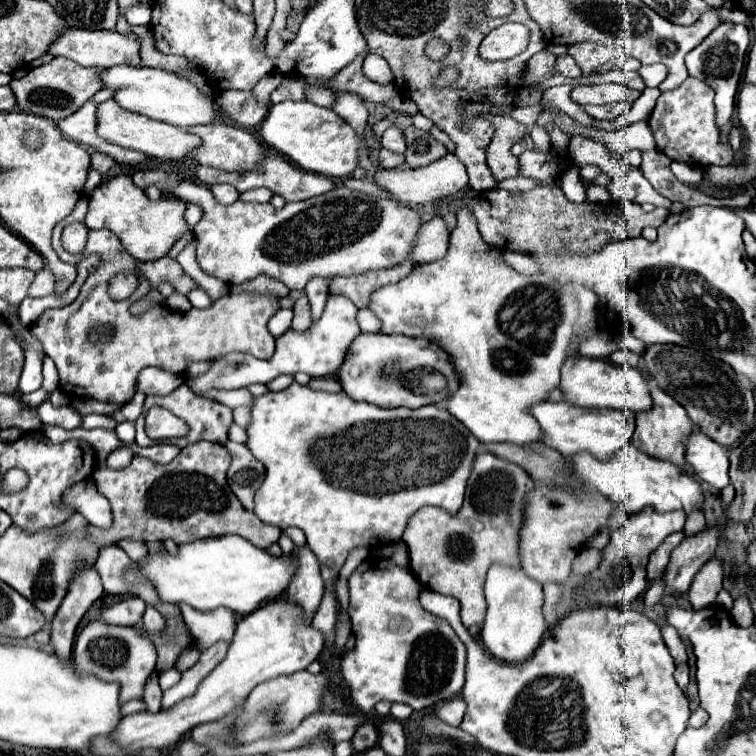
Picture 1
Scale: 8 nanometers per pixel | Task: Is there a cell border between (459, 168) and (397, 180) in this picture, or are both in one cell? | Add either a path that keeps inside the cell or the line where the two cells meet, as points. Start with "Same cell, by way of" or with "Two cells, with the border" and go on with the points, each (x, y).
Same cell, by way of (428, 183)

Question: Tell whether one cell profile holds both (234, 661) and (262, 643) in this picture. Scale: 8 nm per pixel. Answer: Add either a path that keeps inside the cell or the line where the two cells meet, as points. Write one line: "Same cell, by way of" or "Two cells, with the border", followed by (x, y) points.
Same cell, by way of (246, 650)

